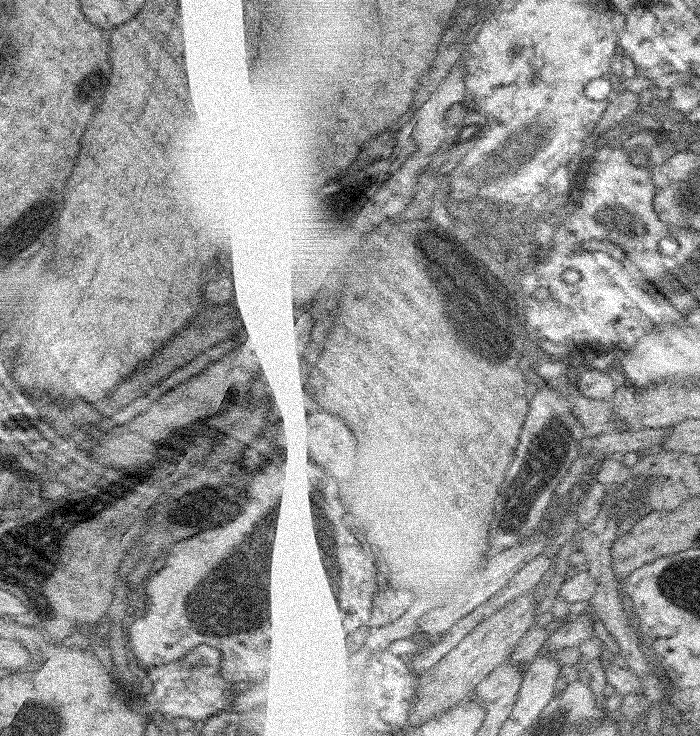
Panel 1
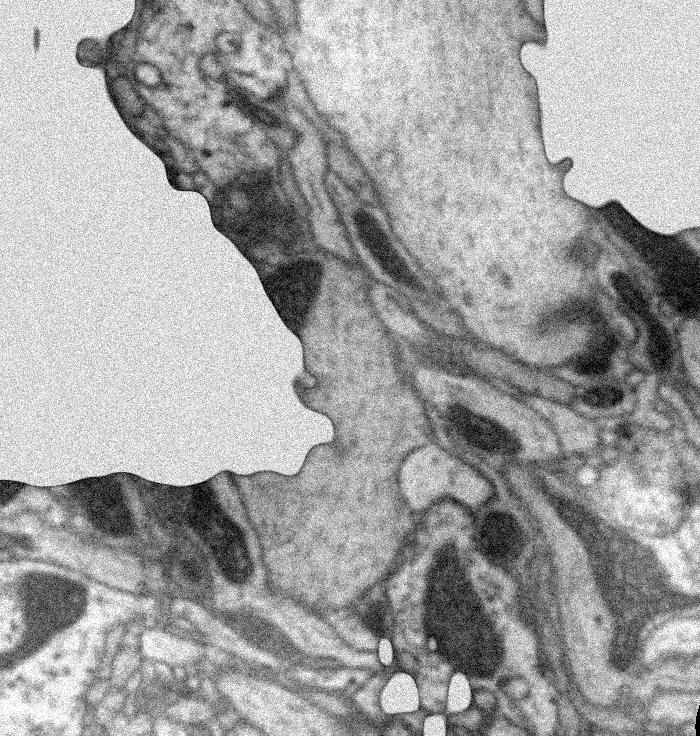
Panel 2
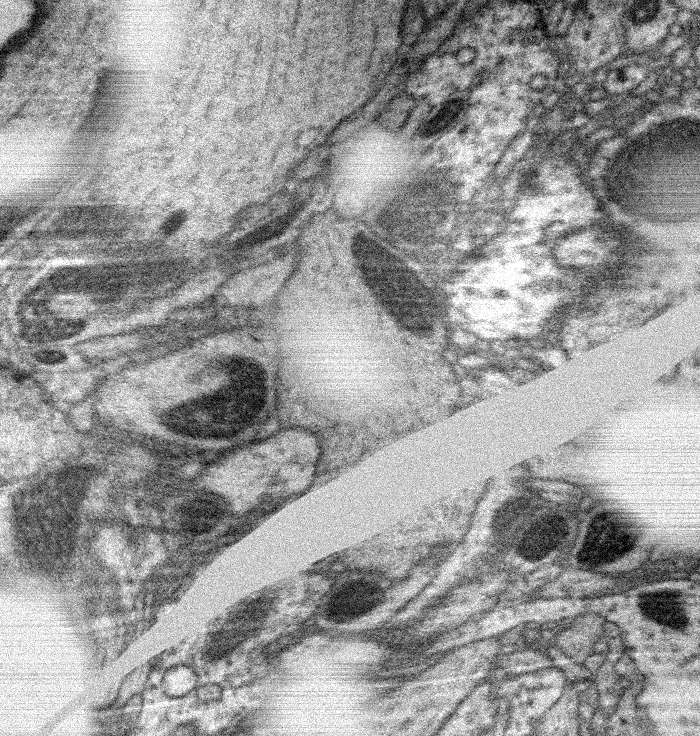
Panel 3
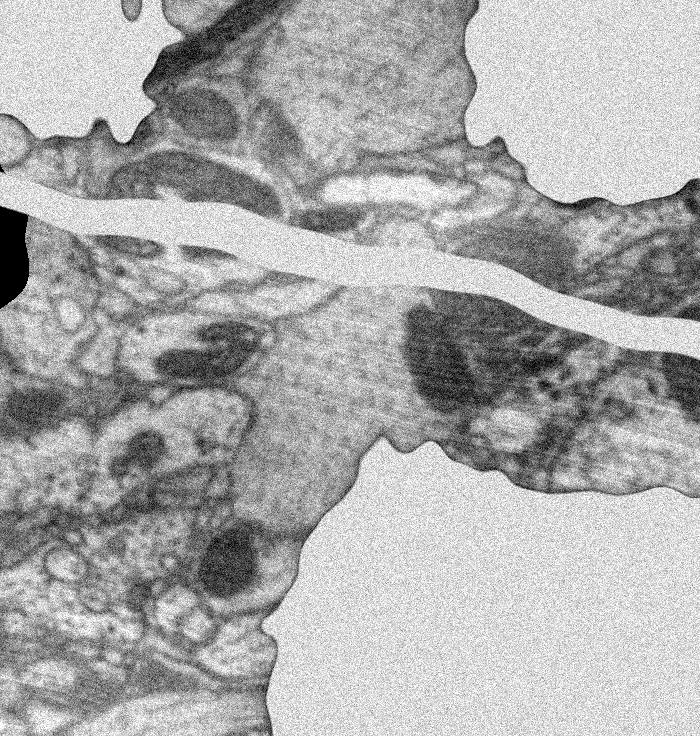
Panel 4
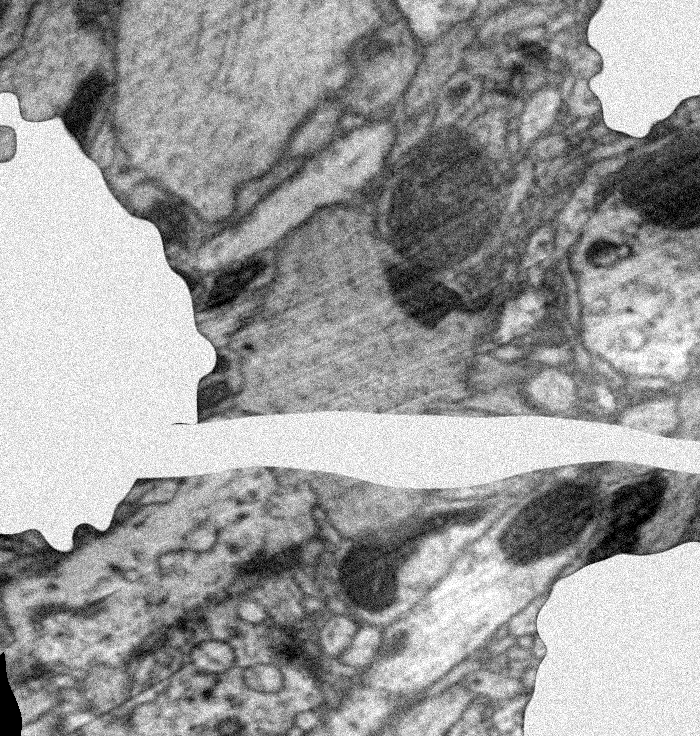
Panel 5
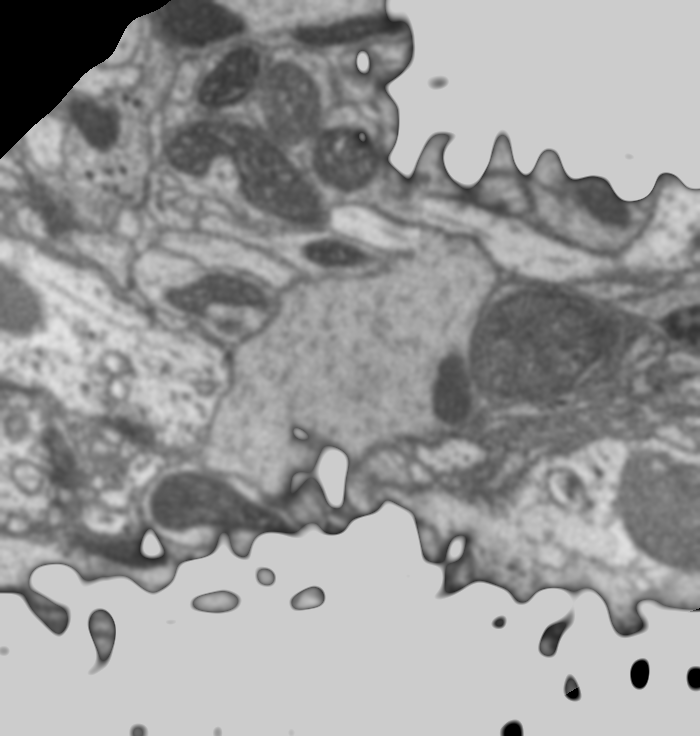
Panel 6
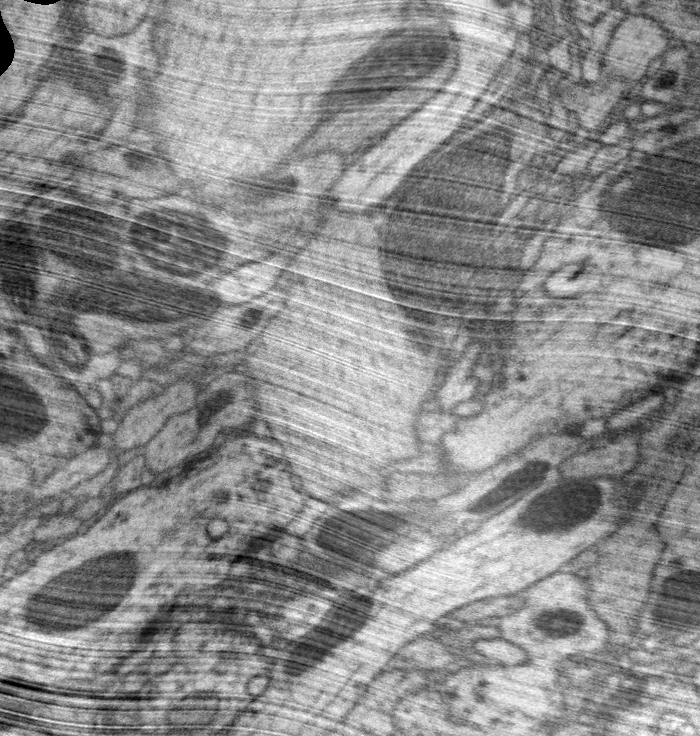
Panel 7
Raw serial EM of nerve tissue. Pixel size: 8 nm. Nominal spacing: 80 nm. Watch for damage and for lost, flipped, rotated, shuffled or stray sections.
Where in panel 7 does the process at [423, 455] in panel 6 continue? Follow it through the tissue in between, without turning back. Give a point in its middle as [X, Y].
[459, 385]

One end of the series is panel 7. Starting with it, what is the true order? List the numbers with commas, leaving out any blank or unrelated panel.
7, 6, 5, 4, 3, 2, 1

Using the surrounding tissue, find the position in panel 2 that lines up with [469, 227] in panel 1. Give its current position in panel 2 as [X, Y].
[267, 255]

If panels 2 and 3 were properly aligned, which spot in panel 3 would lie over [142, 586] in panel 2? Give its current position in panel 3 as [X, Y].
[584, 591]

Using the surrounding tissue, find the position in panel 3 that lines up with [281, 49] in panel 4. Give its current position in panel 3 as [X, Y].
[132, 144]

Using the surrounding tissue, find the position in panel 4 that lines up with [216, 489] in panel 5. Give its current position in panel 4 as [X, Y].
[195, 412]

